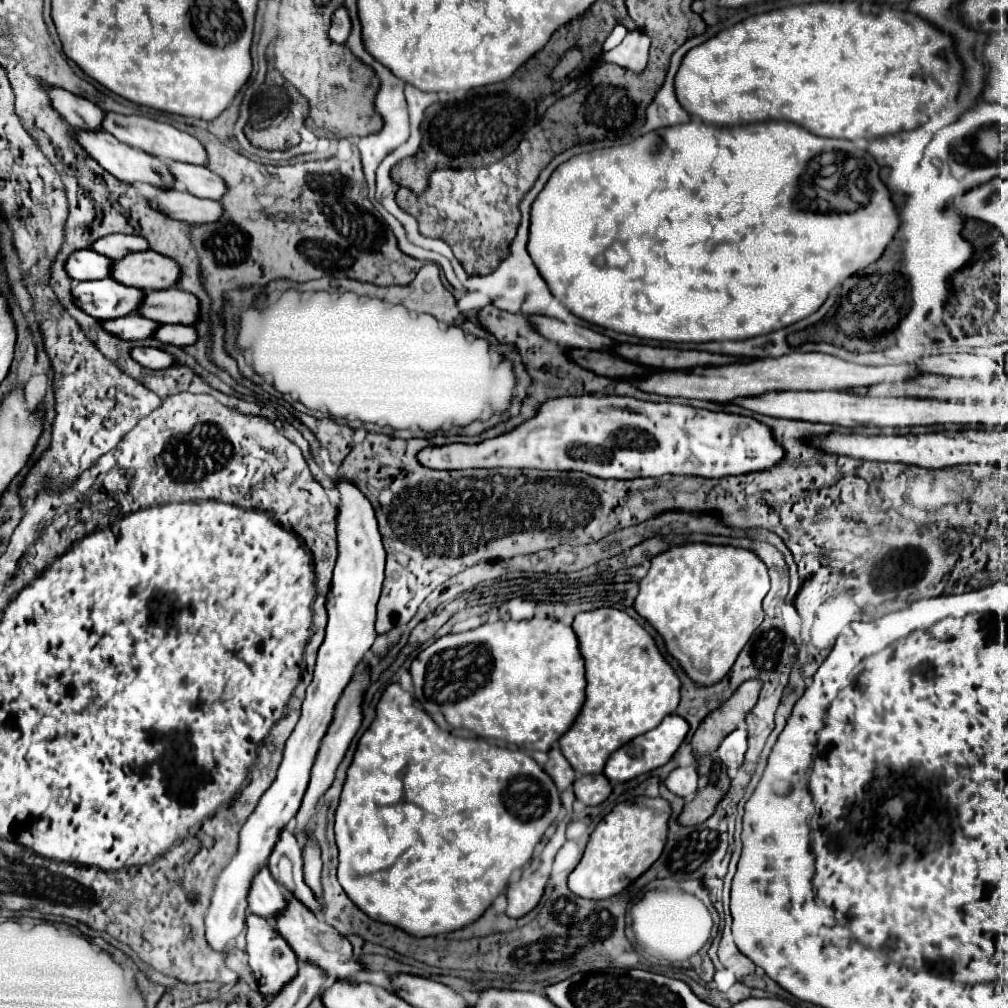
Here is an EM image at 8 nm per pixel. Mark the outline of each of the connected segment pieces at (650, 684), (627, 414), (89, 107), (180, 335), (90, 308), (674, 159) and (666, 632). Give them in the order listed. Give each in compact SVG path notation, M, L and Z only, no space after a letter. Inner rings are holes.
M597 608L589 612L579 612L573 622L573 630L579 638L579 648L585 658L585 670L587 670L587 700L581 708L581 714L577 716L575 724L561 736L559 746L563 756L569 760L573 770L583 774L601 774L605 768L607 758L619 750L623 744L633 740L639 734L645 734L661 724L661 720L667 714L673 714L677 710L679 698L681 698L681 680L673 666L665 660L665 656L659 652L655 640L651 634L637 624L629 614L617 610L617 608Z
M565 396L547 400L535 418L523 422L513 432L485 440L481 444L449 444L429 446L419 452L419 460L437 470L463 468L537 468L537 470L577 470L597 478L655 478L663 474L725 478L775 468L785 456L783 446L775 440L769 426L751 416L709 412L693 406L671 402L643 402L625 396Z
M49 86L47 92L49 92L53 108L57 108L57 112L61 112L61 116L67 120L67 124L71 128L103 130L101 124L105 120L105 112L97 104L93 104L81 96L75 96L71 92L53 88L53 86Z
M165 324L157 330L157 340L165 342L165 344L177 344L177 346L191 346L197 342L199 334L193 326L171 326Z
M105 278L77 284L73 288L73 298L89 316L97 320L115 320L137 312L145 300L145 292Z
M693 118L693 120L691 120L691 122L685 122L685 124L675 124L675 126L669 126L669 128L659 128L659 130L653 130L653 132L649 132L649 134L643 134L643 136L641 136L641 138L637 138L637 140L633 140L633 142L629 142L629 144L623 144L623 146L613 146L613 148L601 148L601 150L593 150L593 152L587 152L587 154L579 154L579 156L573 156L573 158L571 158L571 160L567 160L567 162L565 162L565 164L561 164L561 166L559 166L559 168L557 168L557 170L555 170L555 172L553 172L553 176L551 176L551 178L549 178L549 182L547 182L547 184L545 184L545 188L543 188L543 190L541 190L541 194L539 194L539 196L537 196L537 200L535 200L535 202L533 202L533 208L531 208L531 228L529 228L529 254L531 254L531 256L533 256L533 262L535 262L535 264L537 264L537 270L539 270L539 272L541 272L541 276L543 276L543 280L545 280L545 282L547 282L547 284L549 284L549 288L551 288L551 292L553 292L553 294L555 294L555 296L557 296L557 298L559 298L559 300L561 300L561 302L563 302L563 304L565 304L565 308L569 308L569 312L573 312L573 314L575 314L575 316L577 316L577 318L583 318L583 320L587 320L587 322L591 322L591 324L597 324L597 326L601 326L601 328L609 328L609 330L615 330L615 332L623 332L623 334L631 334L631 336L639 336L639 338L649 338L649 340L661 340L661 342L711 342L711 340L745 340L745 338L753 338L753 336L761 336L761 334L769 334L769 332L775 332L775 330L781 330L781 328L785 328L785 326L791 326L791 324L795 324L795 322L799 322L799 320L803 320L803 318L807 318L807 316L811 316L811 314L813 314L813 312L817 312L817 310L819 310L819 308L821 308L821 304L823 304L823 302L825 302L825 298L827 298L827 294L829 294L829 292L831 292L831 290L833 290L833 288L835 288L835 286L837 286L837 284L841 284L841 282L843 282L843 280L845 280L845 278L849 278L849 276L853 276L853 274L857 274L857 272L861 272L861 270L863 270L863 268L867 268L867 266L869 266L869 264L873 264L873 262L875 262L875 260L879 260L879 258L881 258L881 254L883 254L883 250L885 250L885 248L887 248L887 244L889 244L889 242L891 242L891 240L893 240L893 236L895 236L895 232L897 232L897 230L899 230L899 224L901 224L901 222L899 222L899 216L897 216L897 212L895 212L895 206L893 206L893 202L891 202L891 194L889 194L889 188L887 188L887 186L885 186L885 184L883 184L883 180L881 180L881 178L879 178L879 166L877 166L877 162L875 162L875 160L873 160L873 156L871 156L871 154L869 154L869 152L867 152L867 150L861 150L861 148L857 148L857 146L853 146L853 142L849 142L849 140L833 140L833 138L821 138L821 136L815 136L815 134L811 134L811 132L807 132L807 130L805 130L805 128L801 128L801 126L797 126L797 124L793 124L793 122L757 122L757 124L745 124L745 126L711 126L711 124L705 124L705 122L703 122L703 120L699 120L699 118ZM821 150L839 150L839 152L841 152L841 154L843 154L843 160L841 160L841 156L839 156L839 162L841 162L841 164L837 164L837 172L835 172L835 174L833 174L833 176L827 176L827 178L825 178L825 176L823 176L823 178L821 178L821 176L819 176L819 174L815 174L815 172L811 172L811 170L809 170L809 164L811 164L811 160L813 160L813 158L815 158L815 156L819 156L819 154L821 154ZM805 178L809 178L809 180L811 180L811 182L817 182L817 184L815 184L815 186L813 186L813 184L811 184L811 186L809 186L809 188L805 188Z
M691 542L673 546L651 558L649 572L639 584L633 608L663 636L667 652L679 660L691 680L699 684L713 684L713 680L719 680L725 672L729 672L737 652L741 652L751 634L763 622L761 602L767 592L769 574L757 554L735 546Z

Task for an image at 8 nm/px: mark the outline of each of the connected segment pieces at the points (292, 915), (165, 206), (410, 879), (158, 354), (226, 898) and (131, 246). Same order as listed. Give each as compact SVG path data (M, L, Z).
M289 898L289 912L285 912L285 916L279 916L277 920L277 928L279 934L289 942L289 946L293 948L295 956L299 962L303 964L315 964L319 966L329 978L333 980L355 980L357 972L363 972L365 966L353 958L353 950L351 944L345 936L341 936L333 926L329 926L327 922L319 920L317 916L313 916L305 906L299 904L297 898Z
M183 190L159 192L157 200L153 200L151 204L153 208L161 208L167 216L189 224L211 224L217 222L225 212L221 202L195 198L193 194L187 194Z
M399 684L387 686L377 704L377 718L359 740L355 760L347 770L341 802L335 812L335 836L337 836L337 848L339 848L337 876L349 900L373 920L397 926L415 938L449 934L479 920L483 912L493 904L493 900L505 892L509 884L509 876L531 860L533 848L541 842L545 830L555 822L555 818L561 812L559 790L549 778L549 774L531 758L532 751L534 750L519 748L517 744L507 742L507 740L485 738L485 700L477 700L477 734L473 732L473 700L469 700L469 730L462 728L455 736L455 728L445 720L441 712L429 714L423 709L415 708L413 696L401 690Z
M135 348L133 350L133 358L145 366L145 368L153 368L153 370L165 370L175 366L175 358L159 348Z
M347 478L335 480L335 488L339 490L341 502L337 510L337 564L333 570L331 588L327 594L327 612L329 624L325 642L319 648L317 666L313 682L307 688L307 698L303 702L303 714L293 734L285 742L283 760L277 768L277 776L269 790L261 796L257 808L247 818L243 828L239 830L239 850L231 858L231 862L223 868L215 882L215 892L211 896L211 906L205 916L205 932L207 942L213 950L225 950L227 942L235 942L241 934L247 918L247 894L255 874L267 866L267 860L279 840L281 830L289 824L291 818L299 812L303 794L309 784L309 770L313 766L315 754L319 750L319 742L325 736L329 722L333 720L333 708L349 684L357 664L365 658L367 650L373 646L375 634L375 606L381 594L383 584L383 568L385 568L385 550L381 544L381 534L377 530L377 518L371 502L363 496L363 492Z
M113 234L103 236L103 240L97 240L97 244L91 246L95 252L101 252L113 260L121 260L131 252L143 252L149 248L149 242L143 236L135 234Z

